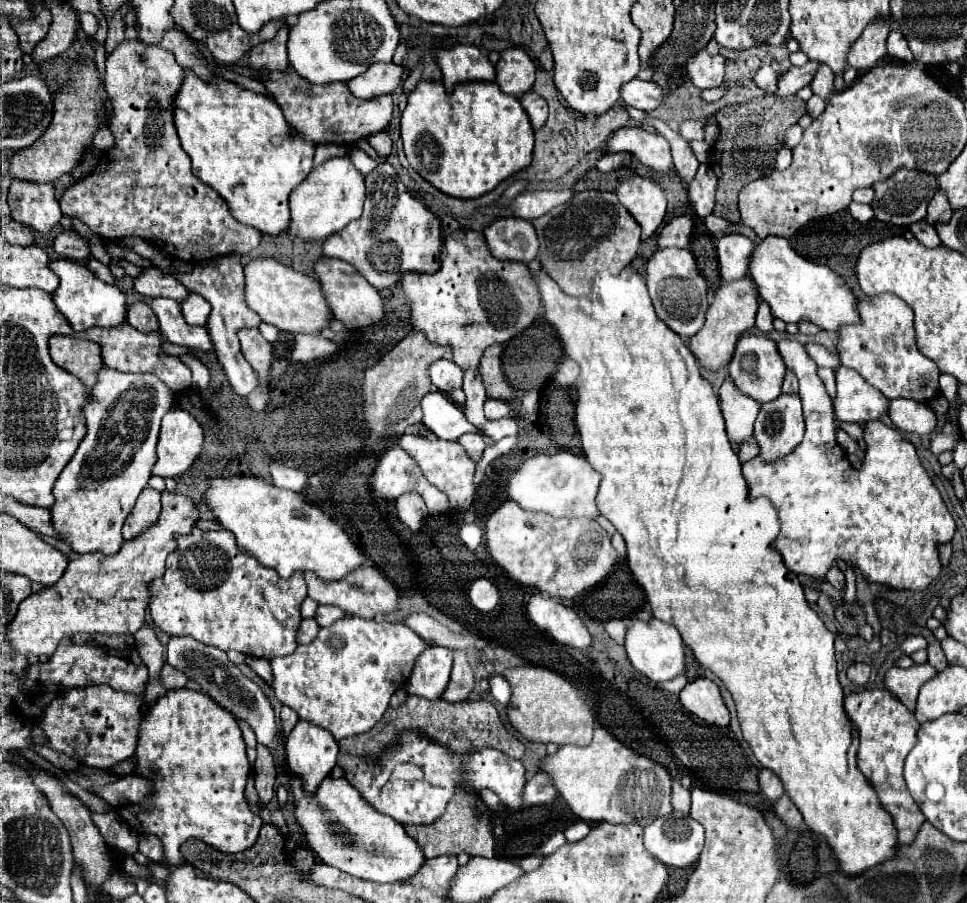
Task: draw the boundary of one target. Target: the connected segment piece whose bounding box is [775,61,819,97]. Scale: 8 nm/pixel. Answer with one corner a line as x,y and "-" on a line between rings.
809,61
809,63
803,65
803,67
789,67
789,69
779,77
775,95
777,95
777,97
797,95
799,89
803,89
805,85
811,83
811,77
815,75
815,69
817,69
817,67
819,67
819,63
815,63
815,61

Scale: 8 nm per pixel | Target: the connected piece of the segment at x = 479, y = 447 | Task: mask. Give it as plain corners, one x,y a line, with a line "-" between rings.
465,433
459,437
458,442
465,448
468,456
479,464
486,448
483,437
479,433

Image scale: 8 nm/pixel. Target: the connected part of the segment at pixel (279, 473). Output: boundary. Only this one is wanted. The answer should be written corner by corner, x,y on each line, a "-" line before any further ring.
271,457
271,477
273,477
273,483
277,483
279,487
297,491
297,493
303,491
303,487
307,485
307,475
301,469
287,467
283,461
273,457

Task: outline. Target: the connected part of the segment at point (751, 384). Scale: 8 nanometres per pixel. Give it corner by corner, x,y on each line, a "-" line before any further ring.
749,333
741,335
735,345
733,357
727,365
727,371
729,371
729,377
733,379
735,387
741,393
747,393
751,399
759,401
761,405
769,403
781,395
785,365
783,365
783,359
779,357
779,351
777,351
777,345
773,339
767,339
763,335
749,335

